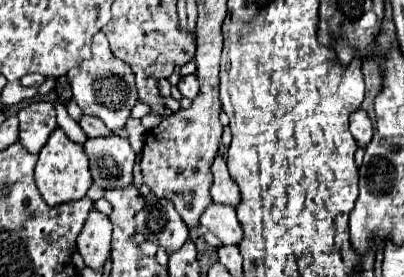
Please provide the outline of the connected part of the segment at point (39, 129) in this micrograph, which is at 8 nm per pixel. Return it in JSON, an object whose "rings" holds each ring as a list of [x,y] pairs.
{"rings":[[[34,102],[20,110],[20,142],[28,152],[38,154],[48,136],[58,128],[56,108],[52,102]]]}

